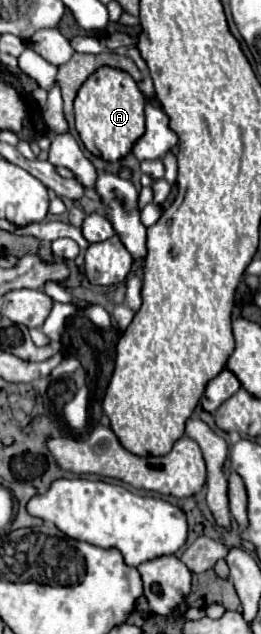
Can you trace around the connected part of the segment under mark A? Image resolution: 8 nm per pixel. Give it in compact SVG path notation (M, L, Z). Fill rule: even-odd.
M101 67L79 89L75 97L75 127L83 145L95 157L117 163L133 151L133 143L145 133L145 95L125 71Z

